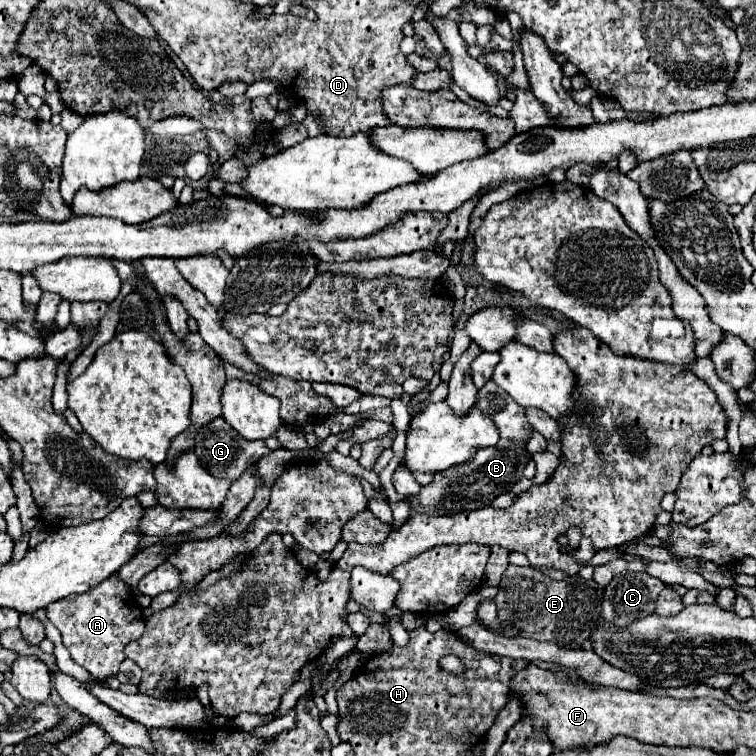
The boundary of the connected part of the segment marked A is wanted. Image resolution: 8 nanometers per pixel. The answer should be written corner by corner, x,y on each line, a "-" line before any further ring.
116,574
86,594
76,594
50,604
46,616
62,632
62,642
72,660
86,668
96,680
106,680
118,674
118,666
124,660
124,646
138,640
144,632
142,608
138,606
132,588

